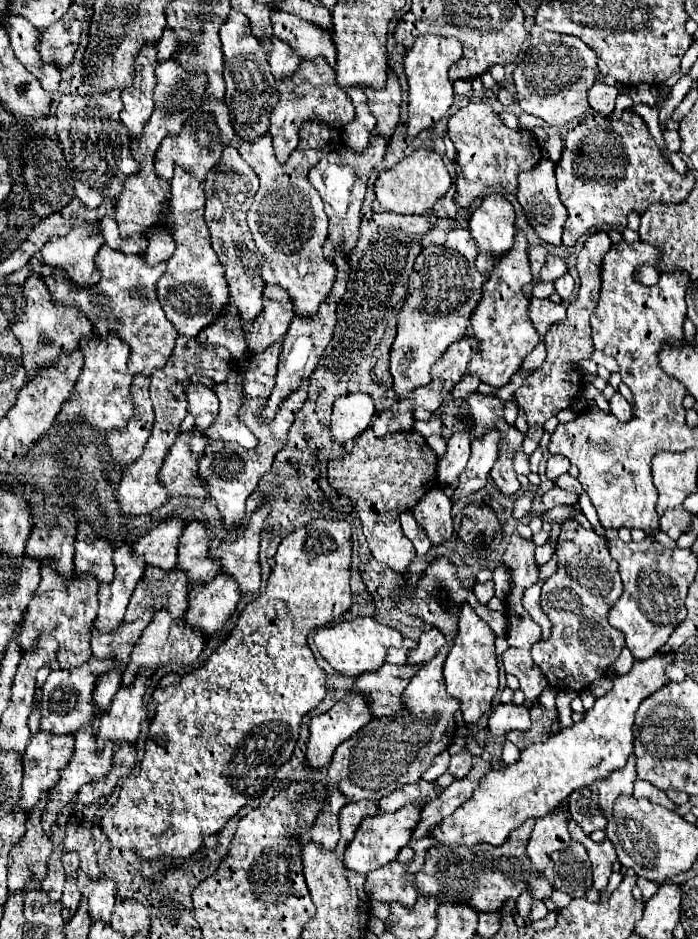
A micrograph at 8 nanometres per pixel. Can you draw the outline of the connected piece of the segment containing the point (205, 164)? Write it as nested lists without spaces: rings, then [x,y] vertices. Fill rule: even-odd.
[[[205,98],[203,106],[197,110],[197,114],[193,114],[193,118],[189,118],[189,122],[185,122],[185,130],[181,130],[179,136],[165,138],[165,142],[159,146],[157,158],[155,158],[155,170],[161,174],[161,178],[171,180],[173,166],[179,164],[179,166],[185,166],[185,170],[189,170],[189,174],[195,174],[197,178],[205,180],[207,172],[221,158],[223,146],[231,144],[233,138],[235,138],[235,132],[231,126],[227,104],[223,100]]]

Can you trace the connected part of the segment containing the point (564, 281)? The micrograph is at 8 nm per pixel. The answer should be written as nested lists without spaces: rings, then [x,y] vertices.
[[[569,272],[565,276],[561,276],[561,280],[555,280],[555,290],[559,292],[559,296],[563,300],[567,300],[571,296],[571,292],[573,292],[573,278],[571,278]]]

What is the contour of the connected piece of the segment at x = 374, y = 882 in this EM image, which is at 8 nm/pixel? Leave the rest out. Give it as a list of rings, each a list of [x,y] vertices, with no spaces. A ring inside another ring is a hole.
[[[431,836],[411,840],[411,848],[415,852],[411,862],[401,864],[395,860],[389,866],[369,872],[367,882],[365,882],[365,890],[367,890],[369,898],[381,900],[381,902],[399,902],[403,906],[413,906],[419,892],[417,892],[417,886],[413,886],[411,876],[423,868],[427,850],[431,846],[435,846],[435,840]]]

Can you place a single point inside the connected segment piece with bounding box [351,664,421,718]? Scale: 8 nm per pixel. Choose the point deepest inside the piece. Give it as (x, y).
(384, 688)

